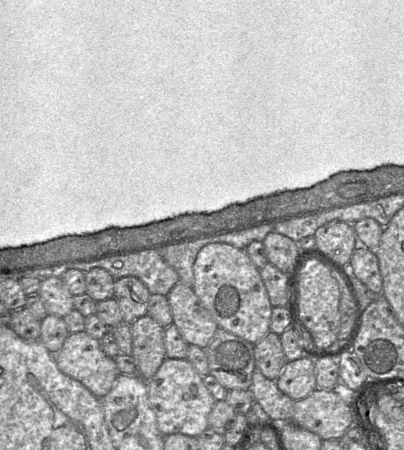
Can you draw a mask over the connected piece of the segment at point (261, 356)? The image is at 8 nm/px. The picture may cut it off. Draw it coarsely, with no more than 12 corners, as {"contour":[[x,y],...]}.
{"contour":[[280,335],[254,344],[256,368],[276,380],[287,363]]}

